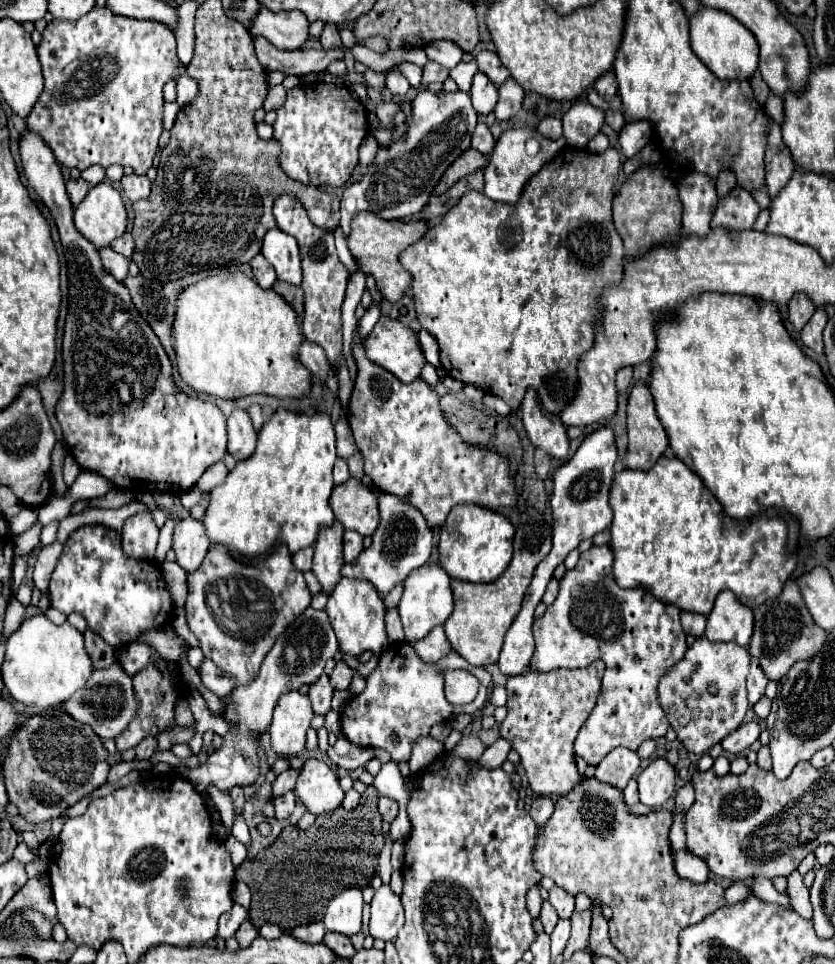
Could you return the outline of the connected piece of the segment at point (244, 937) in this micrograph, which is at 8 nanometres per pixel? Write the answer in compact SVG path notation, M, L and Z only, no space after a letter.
M245 920L245 922L239 926L239 930L235 932L235 938L237 938L237 942L239 942L241 948L247 948L247 946L257 938L257 930L253 928L253 924L251 924L249 920Z

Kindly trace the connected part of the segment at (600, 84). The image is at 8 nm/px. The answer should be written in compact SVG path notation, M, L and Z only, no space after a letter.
M613 72L603 74L601 78L597 78L597 82L593 84L593 88L597 90L599 96L605 96L607 102L611 102L617 96L617 80L615 80L615 74Z

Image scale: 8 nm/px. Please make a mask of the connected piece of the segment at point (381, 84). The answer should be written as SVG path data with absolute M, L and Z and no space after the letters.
M365 70L363 74L365 78L365 84L377 92L383 92L385 90L385 80L387 80L387 70L385 72L375 72L375 70Z

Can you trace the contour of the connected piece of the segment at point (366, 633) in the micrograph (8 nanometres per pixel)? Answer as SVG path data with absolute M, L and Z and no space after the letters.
M341 578L335 590L329 594L329 602L325 612L329 614L331 626L337 634L339 646L349 656L359 656L365 650L371 650L373 654L381 654L385 650L387 634L385 634L385 606L383 598L377 594L377 588L371 582L365 580L349 580Z

